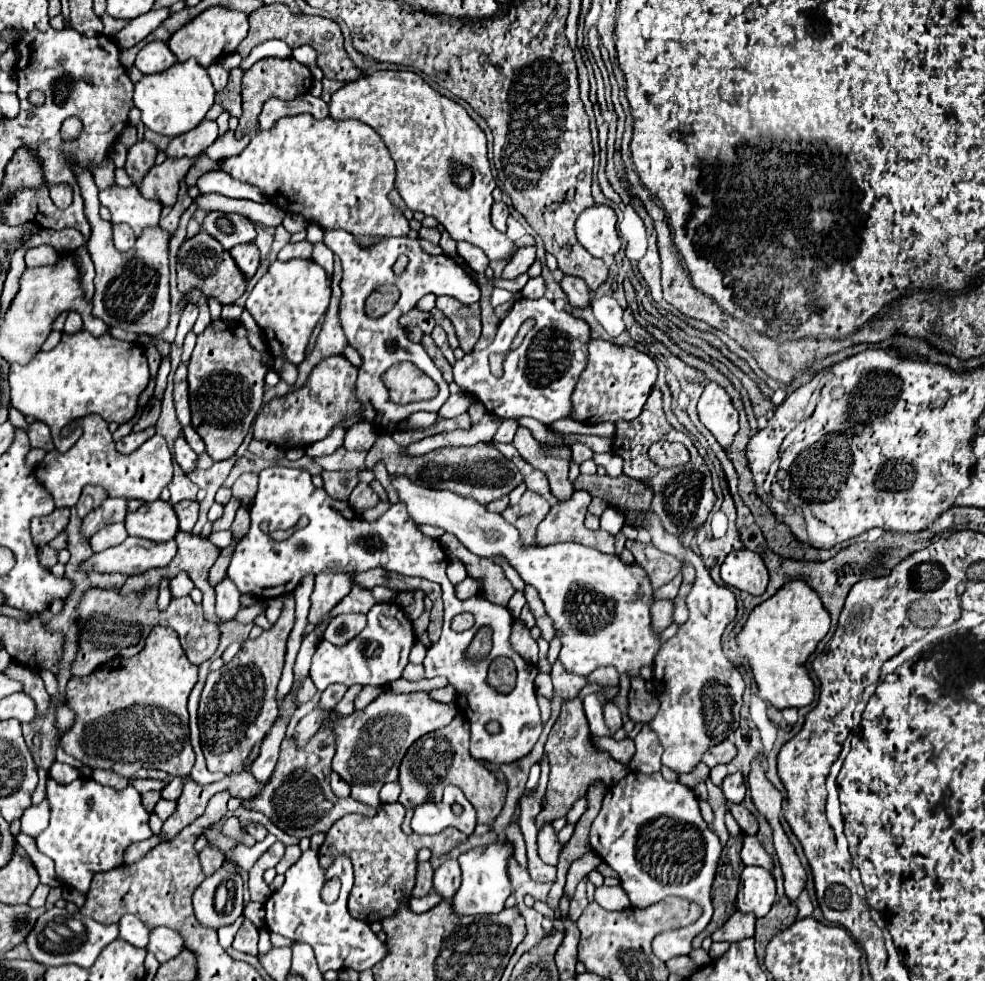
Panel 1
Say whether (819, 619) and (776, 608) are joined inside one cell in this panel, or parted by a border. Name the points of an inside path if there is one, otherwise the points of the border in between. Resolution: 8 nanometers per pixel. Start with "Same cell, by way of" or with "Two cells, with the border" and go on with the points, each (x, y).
Same cell, by way of (799, 614)

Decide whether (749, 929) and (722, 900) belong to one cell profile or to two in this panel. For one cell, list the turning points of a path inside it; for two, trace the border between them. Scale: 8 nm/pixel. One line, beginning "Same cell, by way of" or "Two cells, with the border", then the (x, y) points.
Two cells, with the border (711, 936), (715, 933), (715, 930), (724, 926), (725, 922), (728, 922), (729, 918), (737, 911)

